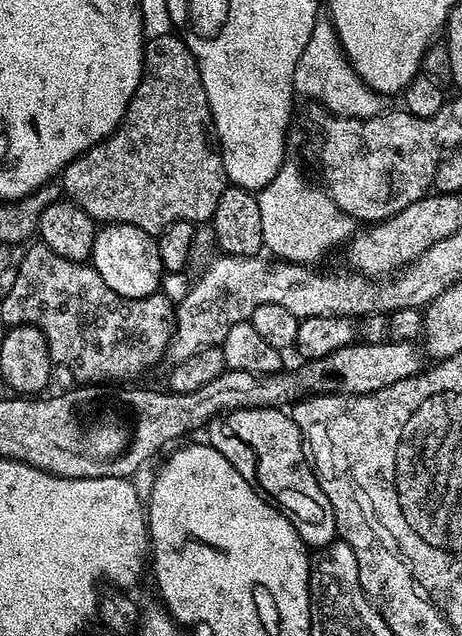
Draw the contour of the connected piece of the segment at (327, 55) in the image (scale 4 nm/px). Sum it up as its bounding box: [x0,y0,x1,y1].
[294,16,382,118]

